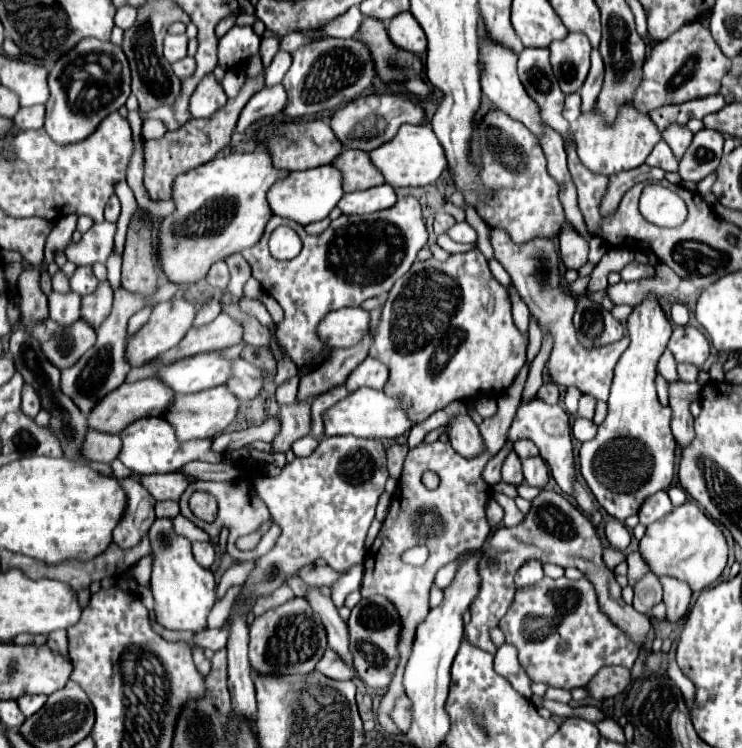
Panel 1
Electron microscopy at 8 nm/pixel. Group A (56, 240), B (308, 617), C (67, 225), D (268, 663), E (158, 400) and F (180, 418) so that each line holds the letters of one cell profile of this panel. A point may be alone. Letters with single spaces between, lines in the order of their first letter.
A C
B D
E
F

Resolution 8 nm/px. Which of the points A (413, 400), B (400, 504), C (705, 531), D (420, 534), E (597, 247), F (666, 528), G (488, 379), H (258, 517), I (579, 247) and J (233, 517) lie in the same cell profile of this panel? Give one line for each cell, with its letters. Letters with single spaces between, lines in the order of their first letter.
A G
B D
C F
E
H J
I

